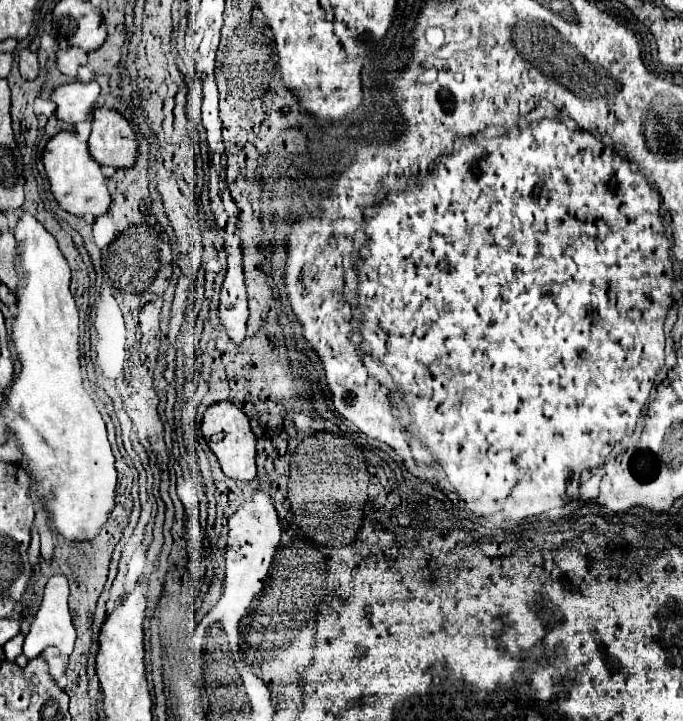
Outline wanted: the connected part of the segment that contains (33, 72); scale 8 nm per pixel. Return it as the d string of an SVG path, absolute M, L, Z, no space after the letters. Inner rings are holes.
M20 50L18 54L18 70L24 80L34 80L38 76L38 60L30 50Z

